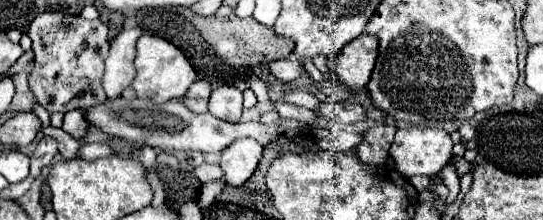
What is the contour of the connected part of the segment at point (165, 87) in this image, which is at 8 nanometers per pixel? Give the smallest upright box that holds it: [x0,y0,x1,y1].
[131,35,197,103]

